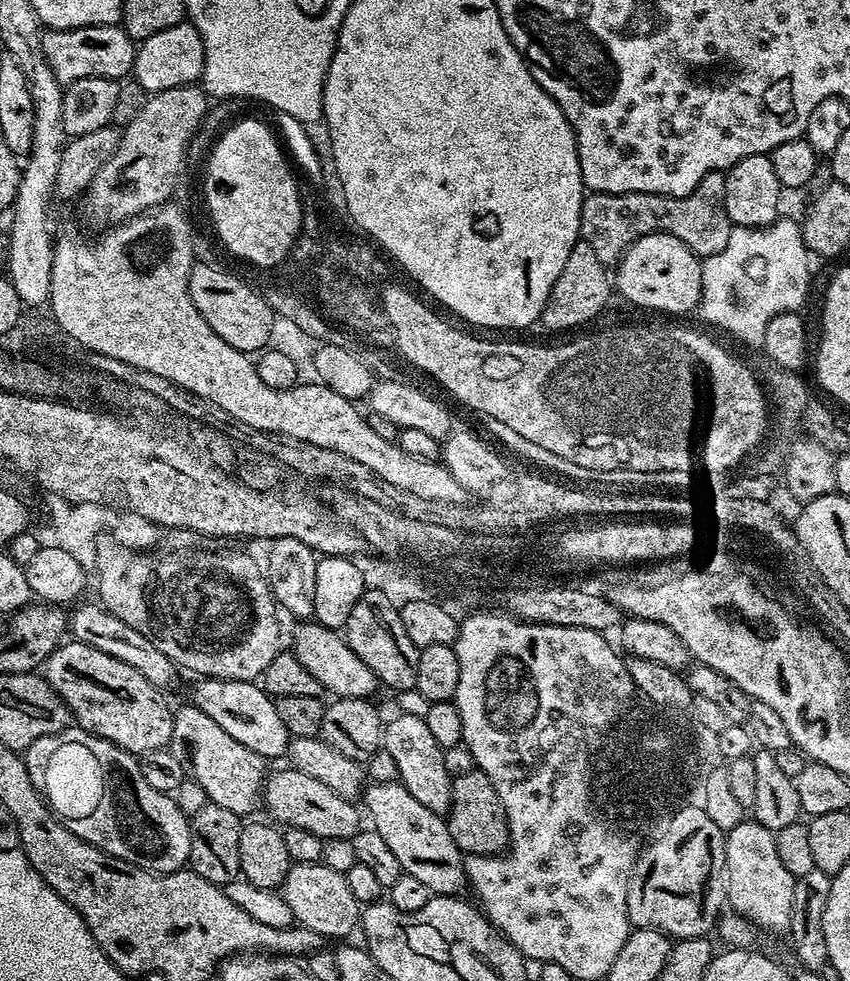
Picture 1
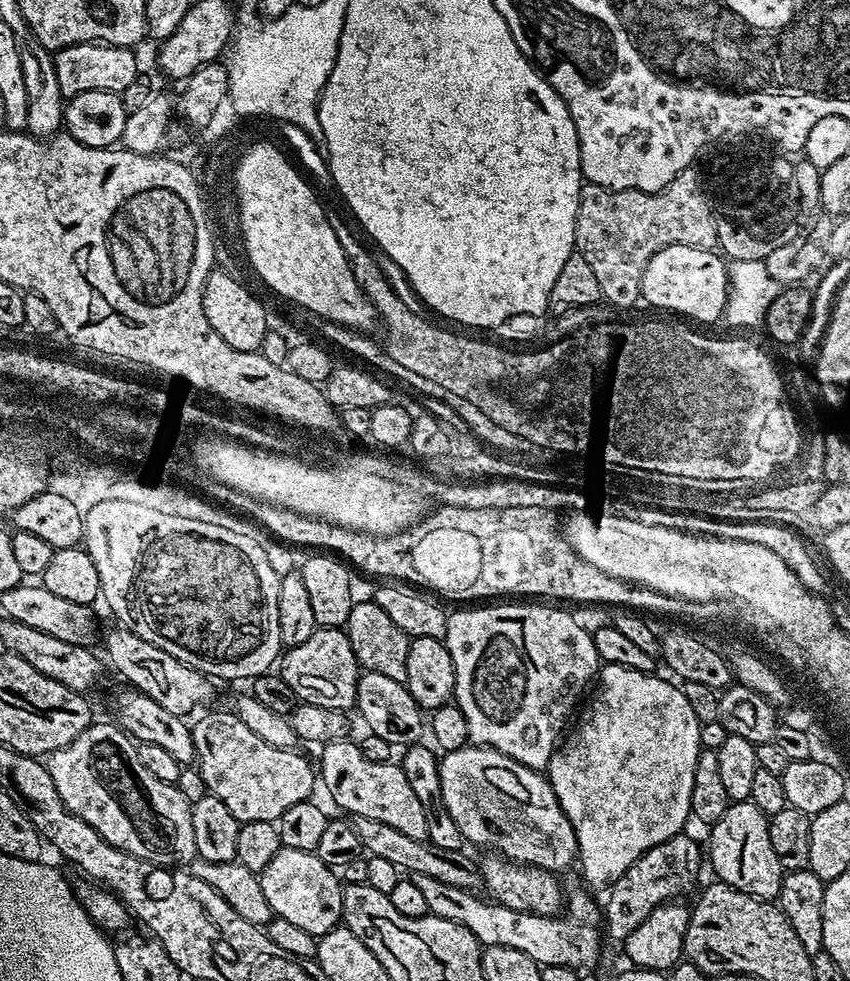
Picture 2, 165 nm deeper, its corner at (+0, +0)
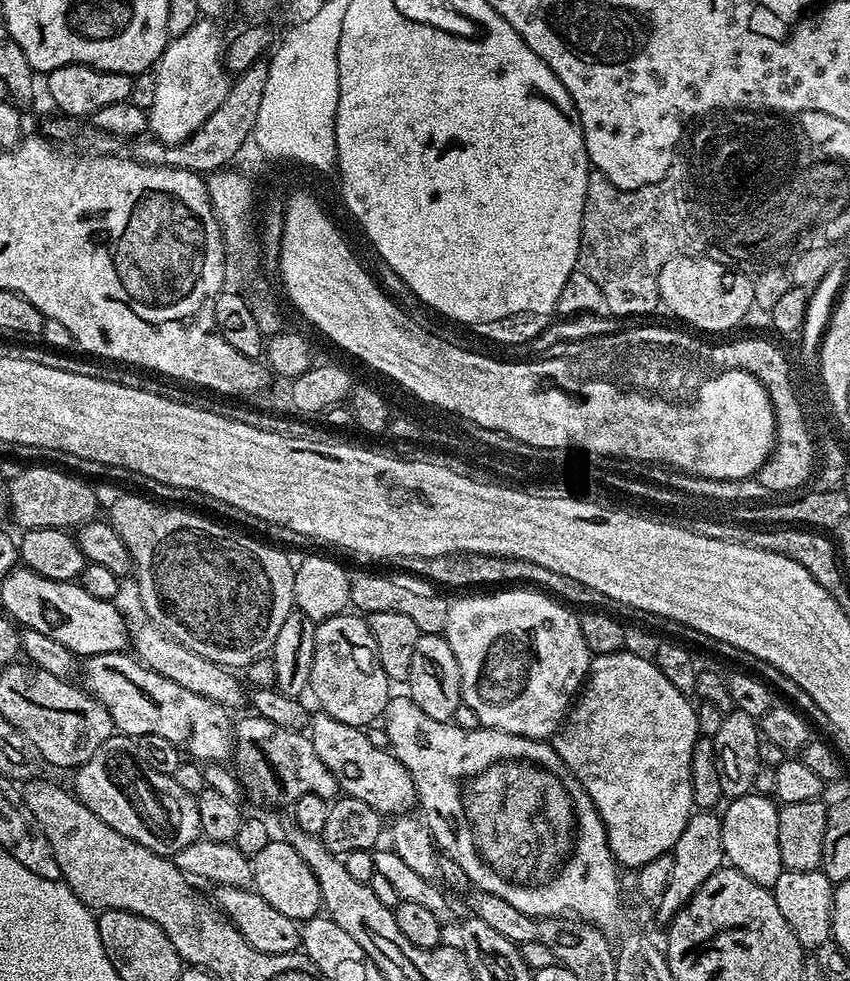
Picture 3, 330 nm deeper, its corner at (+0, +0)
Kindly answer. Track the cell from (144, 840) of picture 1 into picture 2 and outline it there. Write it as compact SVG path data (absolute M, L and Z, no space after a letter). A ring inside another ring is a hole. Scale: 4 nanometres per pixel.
M115 723L89 724L85 732L70 742L70 746L62 746L49 754L46 767L50 778L54 778L54 790L58 790L58 798L62 798L66 810L82 818L86 826L94 826L94 830L98 830L110 846L161 866L188 866L197 859L194 826L190 822L192 805L178 791L175 783L159 781L142 766L132 737Z

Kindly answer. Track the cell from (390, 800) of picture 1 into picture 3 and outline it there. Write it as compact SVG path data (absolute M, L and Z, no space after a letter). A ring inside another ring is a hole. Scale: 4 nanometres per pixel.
M317 711L310 720L310 739L314 754L322 758L322 766L334 774L340 792L350 798L362 798L366 806L374 806L381 814L408 814L418 804L416 786L412 773L404 769L391 751L384 751L373 746L364 728L346 726L326 713Z

